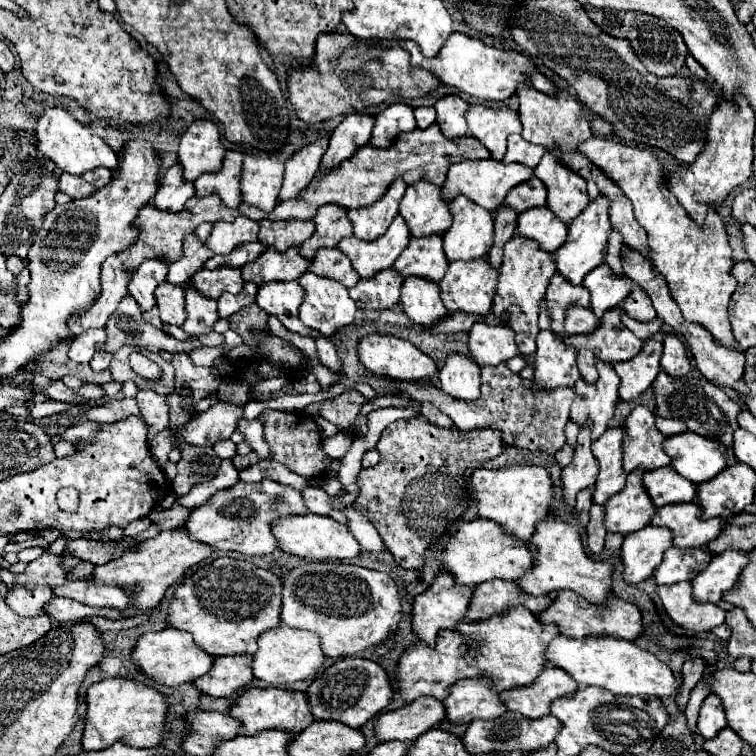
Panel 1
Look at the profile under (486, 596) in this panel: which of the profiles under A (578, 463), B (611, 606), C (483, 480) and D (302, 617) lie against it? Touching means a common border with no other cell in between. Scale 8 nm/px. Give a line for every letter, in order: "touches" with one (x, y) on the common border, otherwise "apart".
A: apart
B: touches (548, 606)
C: apart
D: apart

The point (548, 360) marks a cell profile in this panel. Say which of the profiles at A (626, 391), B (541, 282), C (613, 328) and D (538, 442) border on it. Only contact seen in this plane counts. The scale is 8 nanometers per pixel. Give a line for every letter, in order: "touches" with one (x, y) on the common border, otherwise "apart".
A: apart
B: touches (536, 342)
C: touches (573, 348)
D: touches (552, 388)

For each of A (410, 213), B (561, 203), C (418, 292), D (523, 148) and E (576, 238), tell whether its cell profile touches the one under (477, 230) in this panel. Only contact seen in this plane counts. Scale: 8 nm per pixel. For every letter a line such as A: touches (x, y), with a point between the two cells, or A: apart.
A: touches (451, 218)
B: apart
C: apart
D: apart
E: apart

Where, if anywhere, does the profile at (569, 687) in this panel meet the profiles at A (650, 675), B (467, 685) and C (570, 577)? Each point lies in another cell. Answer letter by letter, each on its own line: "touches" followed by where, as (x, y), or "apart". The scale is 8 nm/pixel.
A: touches (565, 671)
B: touches (501, 701)
C: apart

